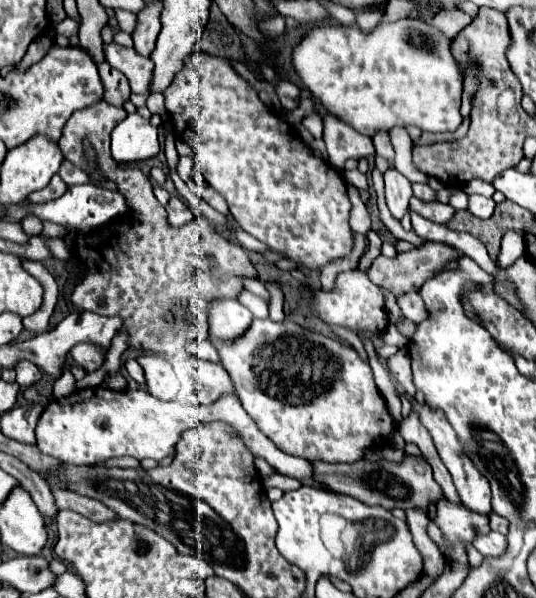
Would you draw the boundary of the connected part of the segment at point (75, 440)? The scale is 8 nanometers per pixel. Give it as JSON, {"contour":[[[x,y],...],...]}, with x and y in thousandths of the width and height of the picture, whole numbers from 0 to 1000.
{"contour":[[[151,651],[88,677],[76,704],[69,707],[69,747],[84,761],[144,778],[177,778],[211,764],[252,764],[259,771],[278,764],[300,771],[323,761],[338,721],[349,721],[368,707],[394,704],[420,704],[442,714],[465,754],[476,764],[491,764],[517,791],[562,801],[584,814],[599,814],[595,808],[576,804],[576,771],[528,758],[498,727],[476,714],[476,704],[457,691],[450,671],[438,661],[420,661],[420,667],[409,667],[394,677],[345,677],[330,671],[297,671],[271,651]]]}

